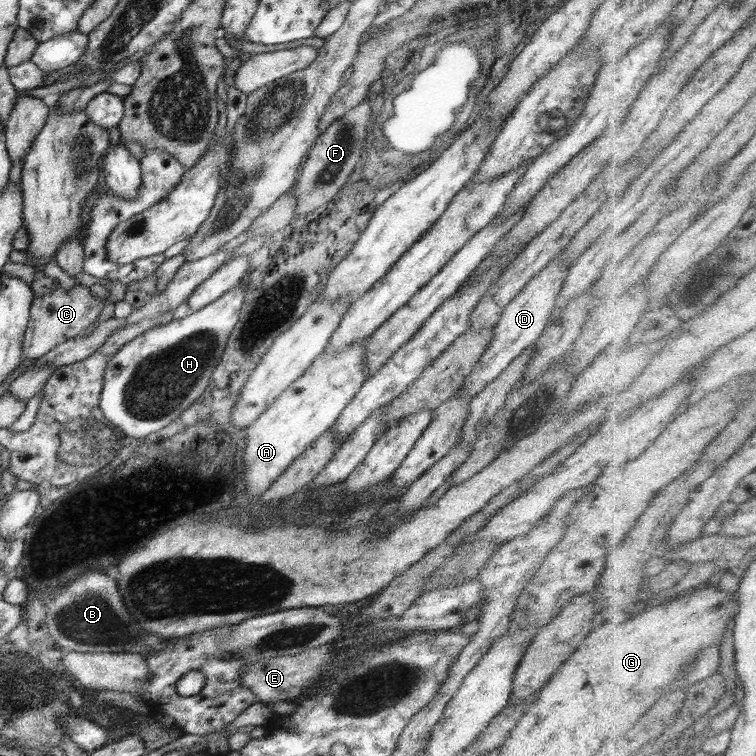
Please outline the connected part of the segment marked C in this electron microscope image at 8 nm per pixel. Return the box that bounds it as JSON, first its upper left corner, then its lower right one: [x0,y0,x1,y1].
[22,280,127,360]

